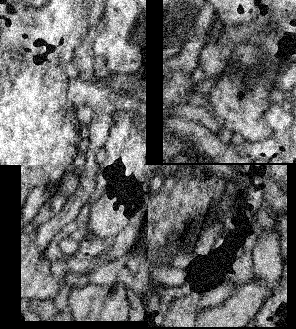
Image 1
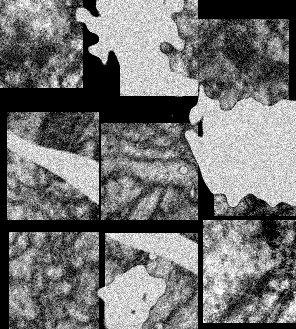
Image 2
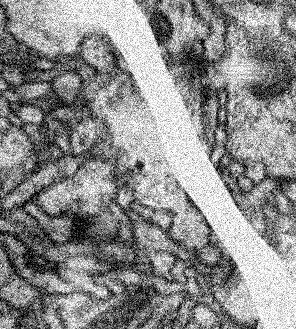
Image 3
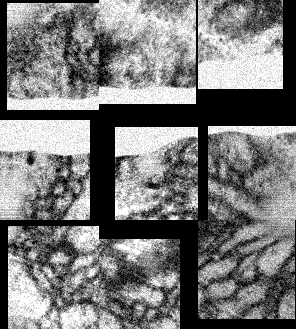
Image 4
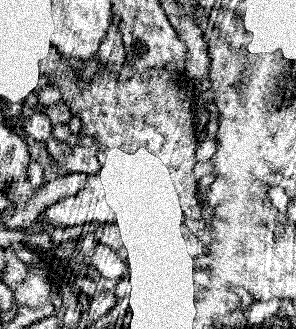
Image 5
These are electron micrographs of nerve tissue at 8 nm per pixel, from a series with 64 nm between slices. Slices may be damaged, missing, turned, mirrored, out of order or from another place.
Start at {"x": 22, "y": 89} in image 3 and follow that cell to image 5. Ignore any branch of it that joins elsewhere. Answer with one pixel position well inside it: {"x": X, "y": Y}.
{"x": 49, "y": 95}

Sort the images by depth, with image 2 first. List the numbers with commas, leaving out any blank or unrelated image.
2, 1, 4, 3, 5

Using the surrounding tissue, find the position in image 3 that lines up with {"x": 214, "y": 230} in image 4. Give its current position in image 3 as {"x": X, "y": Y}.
{"x": 56, "y": 236}

